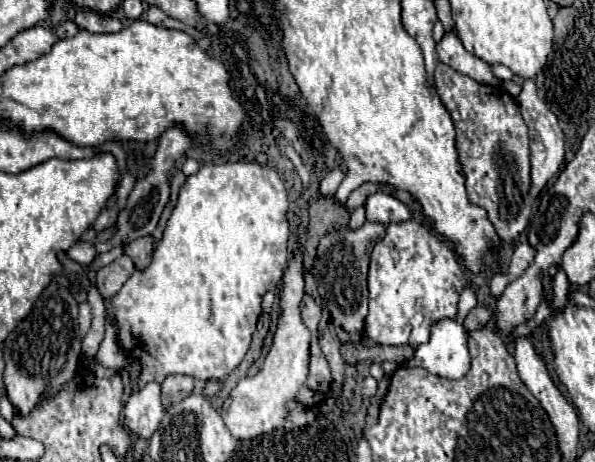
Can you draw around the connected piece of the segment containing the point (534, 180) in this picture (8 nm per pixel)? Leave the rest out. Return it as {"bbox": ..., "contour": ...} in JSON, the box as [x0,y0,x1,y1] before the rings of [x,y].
{"bbox":[517,80,567,196],"contour":[[[533,80],[523,82],[523,92],[517,98],[517,102],[521,106],[523,120],[529,126],[529,136],[531,136],[531,196],[537,196],[541,192],[541,188],[547,184],[547,180],[553,174],[557,174],[559,164],[563,164],[567,138],[565,138],[565,132],[561,130],[561,126],[557,122],[557,116],[547,108],[547,104],[543,100],[539,100]]]}

